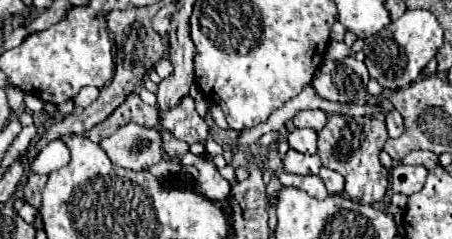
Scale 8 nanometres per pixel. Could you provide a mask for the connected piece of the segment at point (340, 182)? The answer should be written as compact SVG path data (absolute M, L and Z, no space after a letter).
M322 167L318 175L322 177L322 181L324 181L328 193L342 193L342 191L344 191L344 177L342 177L340 173Z

